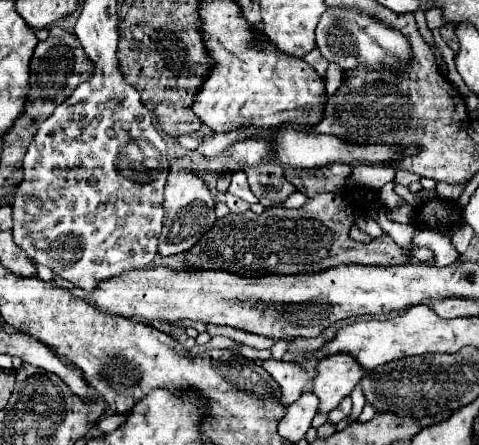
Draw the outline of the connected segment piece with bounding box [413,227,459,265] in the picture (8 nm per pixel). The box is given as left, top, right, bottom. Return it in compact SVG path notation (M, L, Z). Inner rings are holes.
M417 227L413 243L415 245L425 245L425 247L433 249L437 265L451 265L451 263L455 263L459 259L457 253L455 253L457 251L455 245L451 243L449 235L443 233L443 231L429 229L429 227L421 227L421 229Z

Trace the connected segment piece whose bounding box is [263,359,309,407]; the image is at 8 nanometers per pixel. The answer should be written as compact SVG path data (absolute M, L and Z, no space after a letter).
M267 359L267 361L263 361L263 369L277 381L277 385L281 389L283 407L289 407L303 393L303 387L309 383L307 371L295 363Z

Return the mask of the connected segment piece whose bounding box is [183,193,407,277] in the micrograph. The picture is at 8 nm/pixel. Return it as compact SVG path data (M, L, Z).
M321 193L313 199L307 199L307 203L299 209L265 209L261 215L255 215L253 211L241 213L241 215L225 215L215 221L215 227L211 227L193 249L189 249L185 257L185 269L223 269L233 271L237 275L297 275L297 273L319 273L331 267L337 267L341 263L361 263L361 265L401 265L407 263L405 253L399 249L389 235L381 235L373 239L371 243L357 243L349 237L351 227L351 207L349 203L335 193Z

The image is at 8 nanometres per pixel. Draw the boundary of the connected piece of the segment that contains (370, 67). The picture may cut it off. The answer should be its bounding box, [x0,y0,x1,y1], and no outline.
[315,7,413,75]

